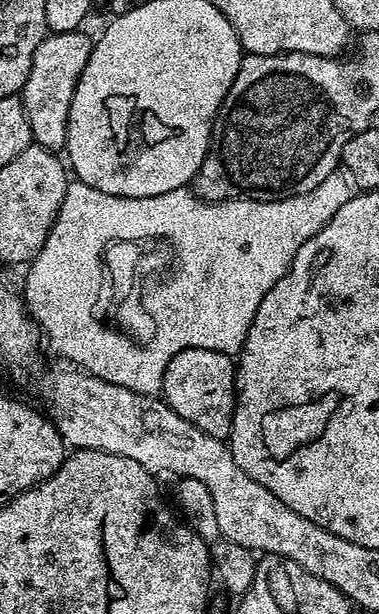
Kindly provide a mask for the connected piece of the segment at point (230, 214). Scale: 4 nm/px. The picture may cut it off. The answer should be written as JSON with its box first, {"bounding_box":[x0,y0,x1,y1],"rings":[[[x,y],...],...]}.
{"bounding_box":[22,173,353,396],"rings":[[[334,173],[326,177],[322,185],[301,195],[241,197],[228,199],[224,203],[206,203],[188,189],[162,193],[158,197],[131,199],[121,195],[107,195],[79,181],[69,182],[62,209],[46,237],[46,245],[42,245],[40,252],[27,264],[28,276],[24,279],[24,291],[22,290],[24,305],[28,308],[29,315],[35,319],[36,326],[46,336],[47,346],[49,343],[62,358],[69,359],[72,362],[69,364],[79,365],[89,375],[96,375],[114,385],[122,385],[137,395],[155,396],[164,386],[164,374],[170,361],[186,349],[214,349],[224,355],[239,356],[250,333],[254,313],[258,313],[258,305],[262,305],[262,297],[266,297],[266,293],[270,293],[270,289],[274,289],[274,285],[278,285],[280,278],[288,272],[298,249],[302,249],[302,245],[310,241],[310,237],[320,232],[328,224],[330,217],[334,217],[334,213],[338,213],[338,209],[342,209],[342,205],[352,199],[353,194],[353,184],[344,173]]]}

